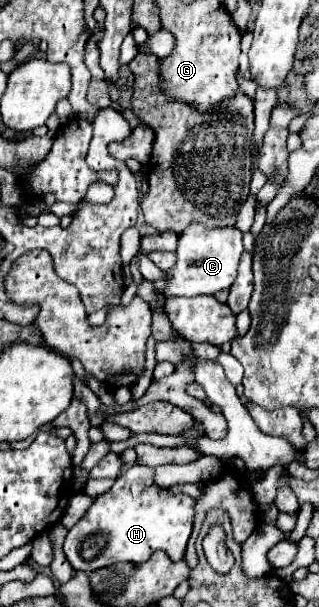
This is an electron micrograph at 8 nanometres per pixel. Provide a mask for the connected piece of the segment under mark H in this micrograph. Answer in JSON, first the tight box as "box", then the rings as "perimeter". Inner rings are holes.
{"box":[63,465,195,573],"perimeter":[[[133,465],[115,479],[115,485],[99,495],[87,513],[77,521],[63,543],[63,551],[73,569],[91,573],[117,561],[145,563],[155,551],[163,549],[171,561],[181,561],[193,531],[195,499],[173,493],[153,481],[155,469]]]}

